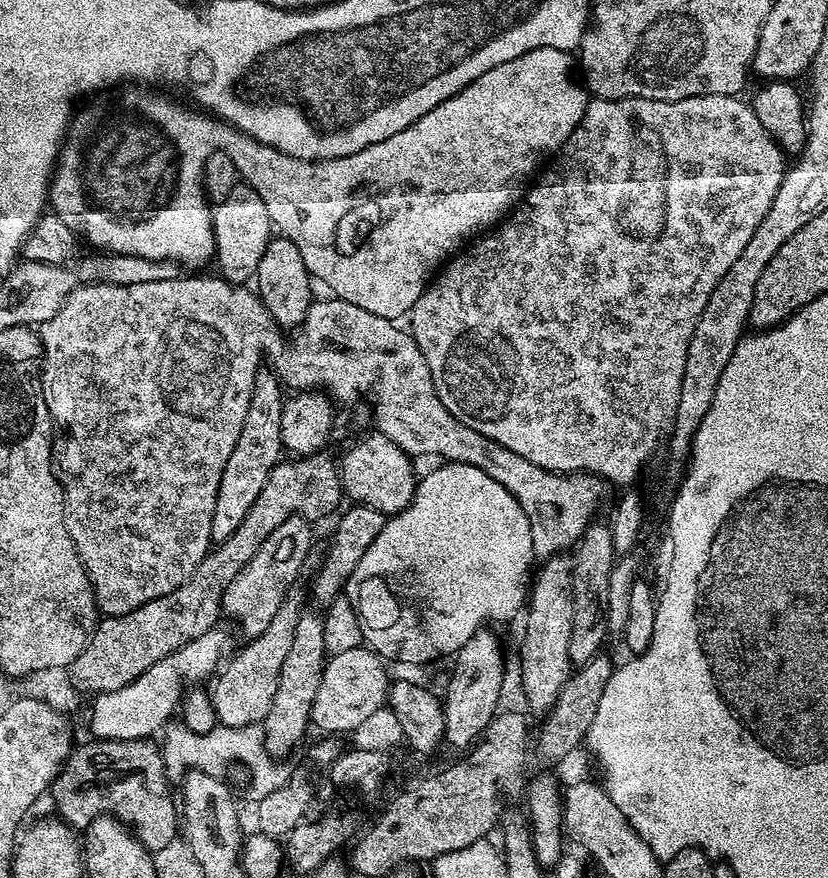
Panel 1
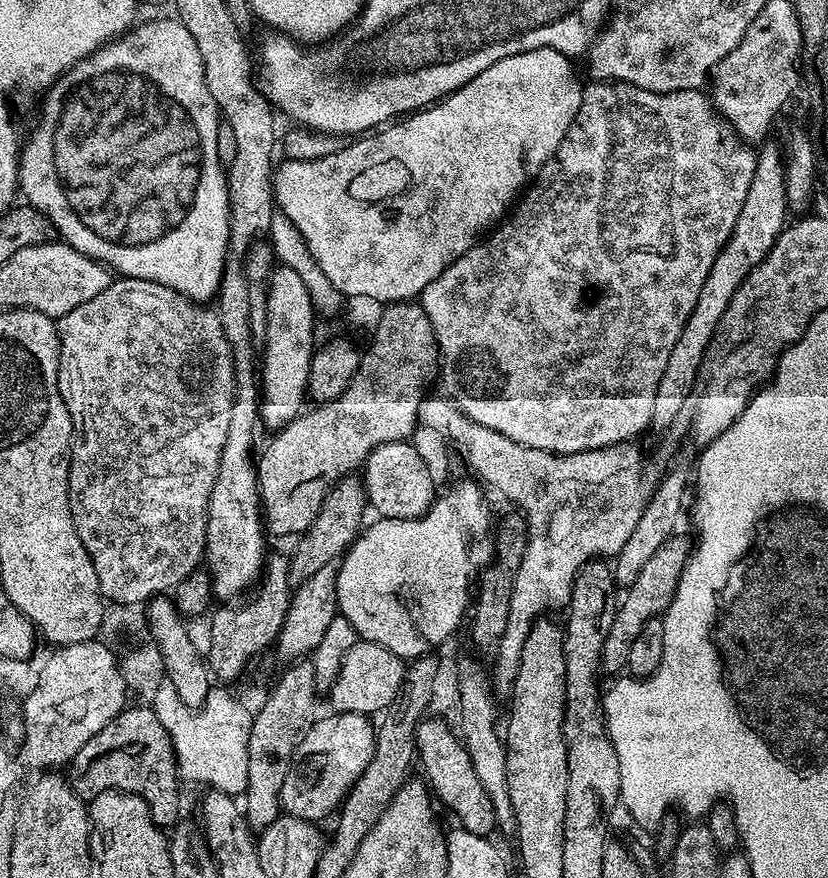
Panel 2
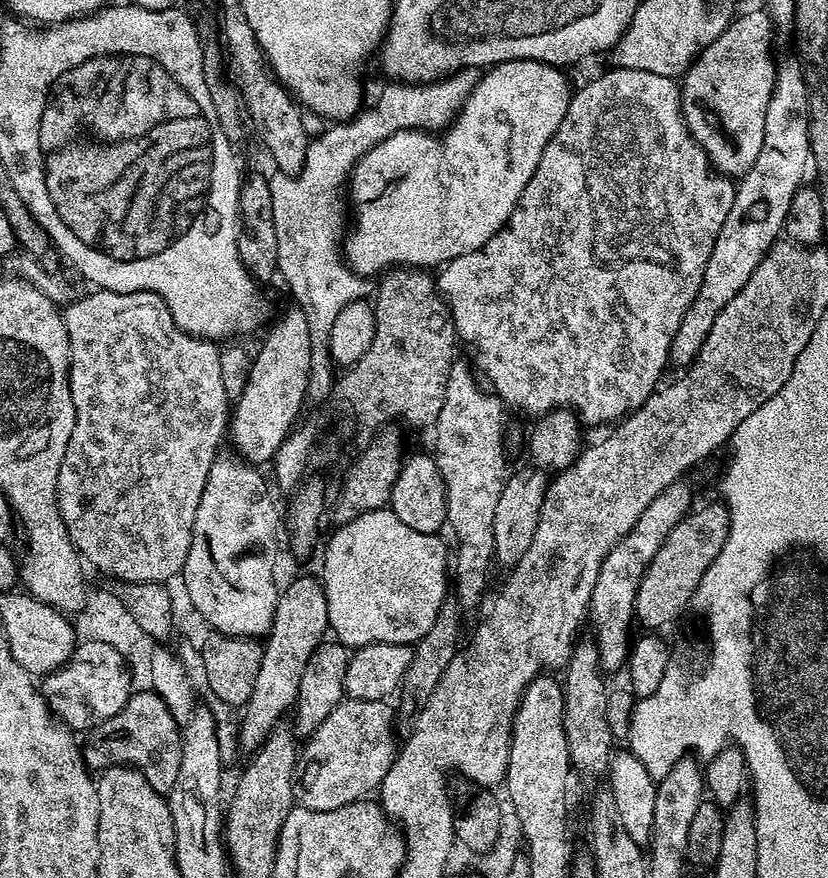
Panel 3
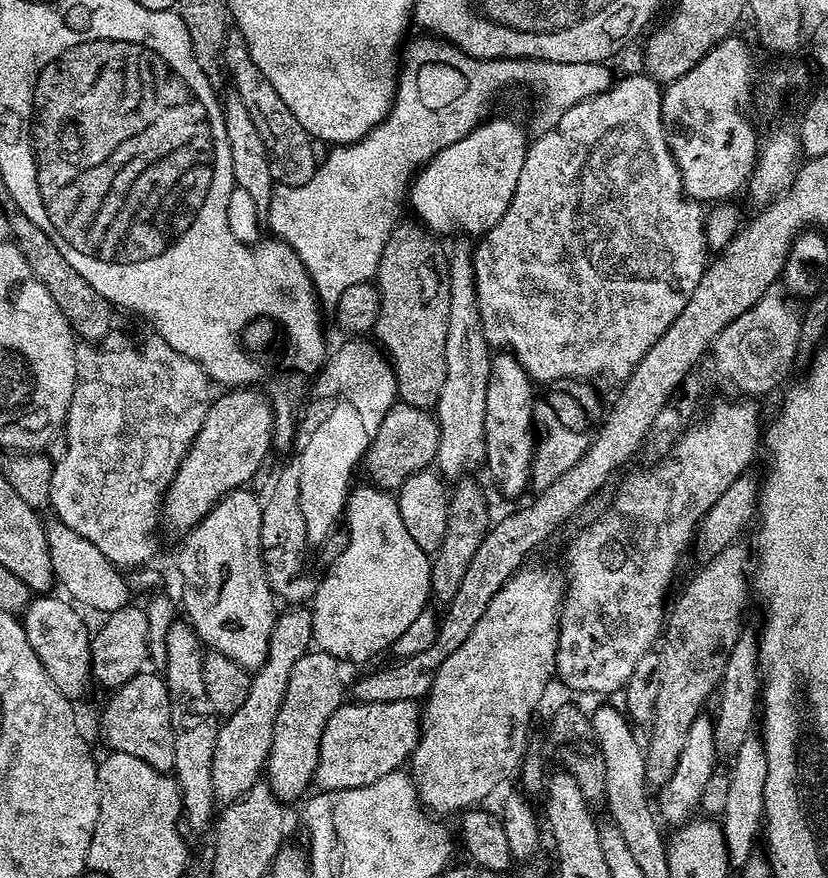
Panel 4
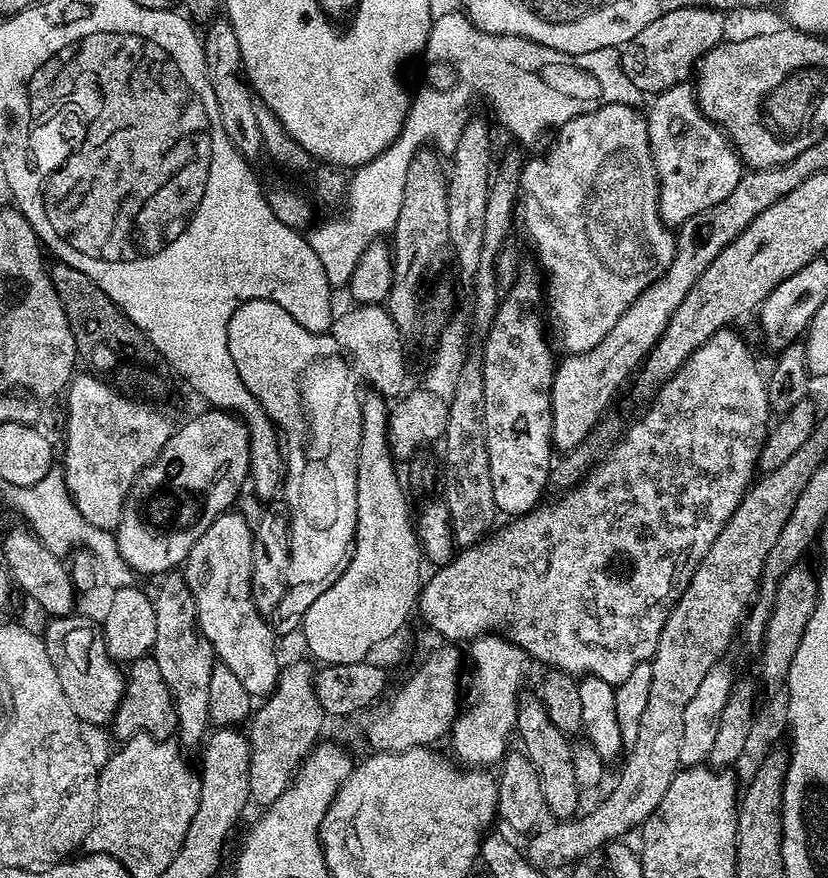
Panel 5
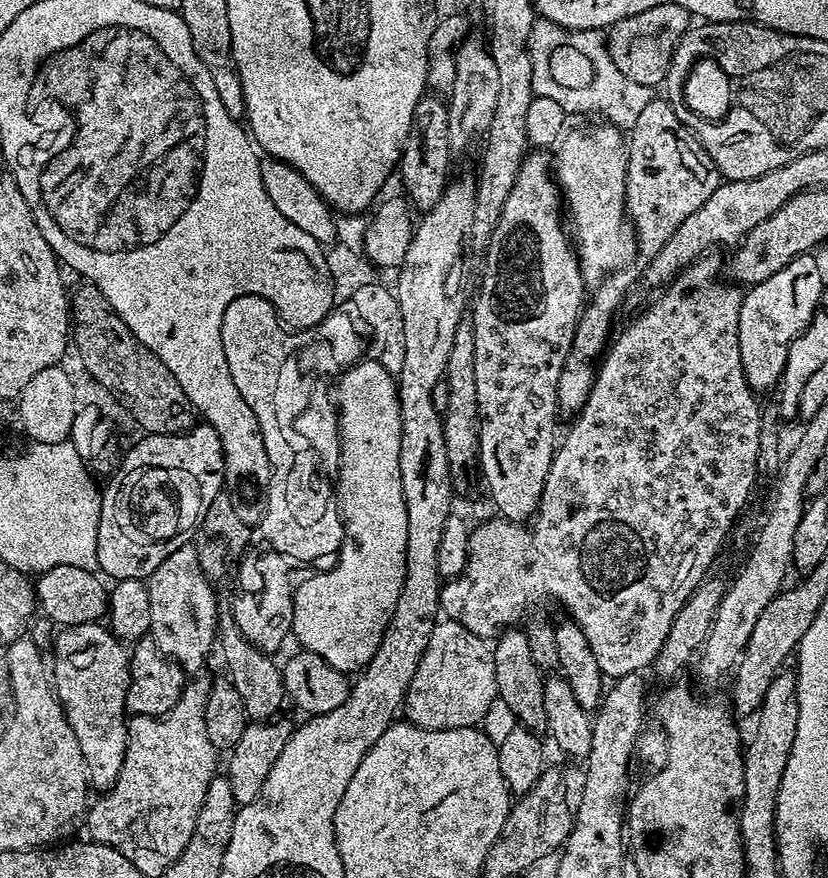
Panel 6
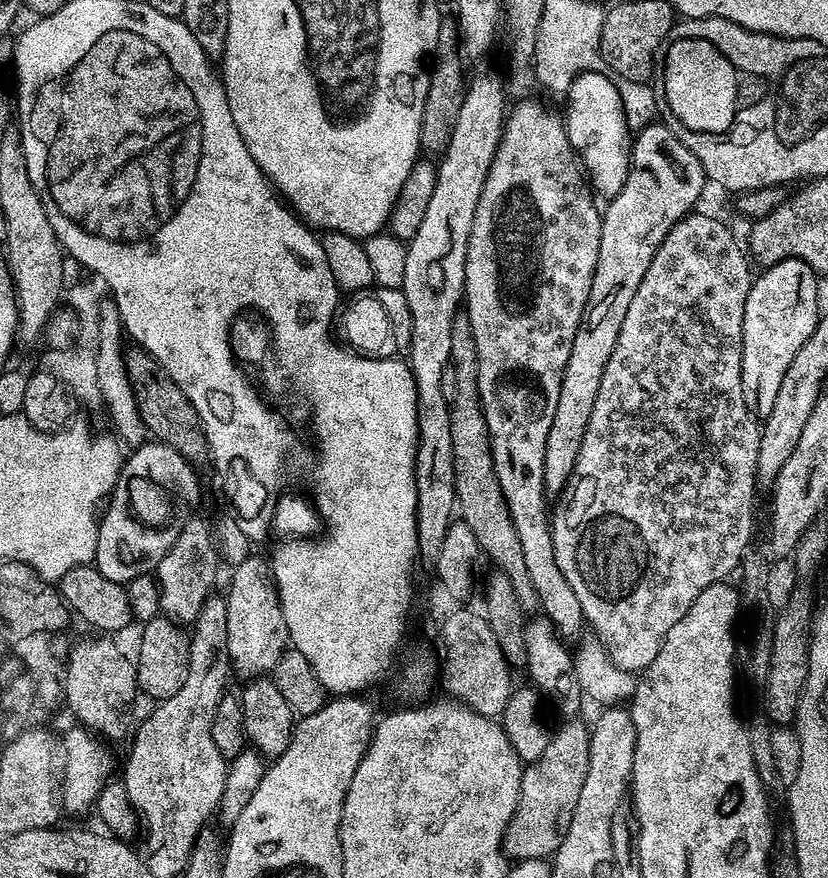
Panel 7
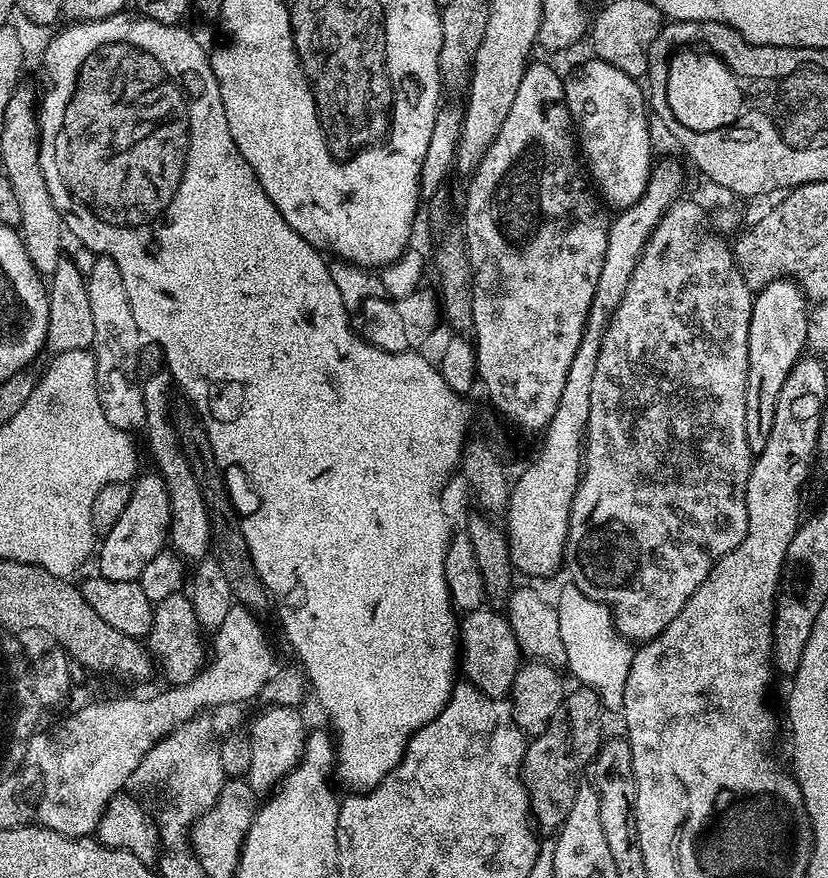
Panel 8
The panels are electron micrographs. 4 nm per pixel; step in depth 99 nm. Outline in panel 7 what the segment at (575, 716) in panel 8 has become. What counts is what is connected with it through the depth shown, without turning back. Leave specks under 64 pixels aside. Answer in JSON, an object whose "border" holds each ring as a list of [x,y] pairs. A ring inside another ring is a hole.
{"border":[[[568,718],[560,729],[551,733],[542,758],[531,761],[520,773],[518,806],[504,831],[504,855],[509,861],[548,860],[555,857],[566,830],[570,830],[570,818],[574,818],[574,806],[578,806],[578,794],[582,782],[586,782],[586,766],[590,766],[589,725],[580,718]]]}

